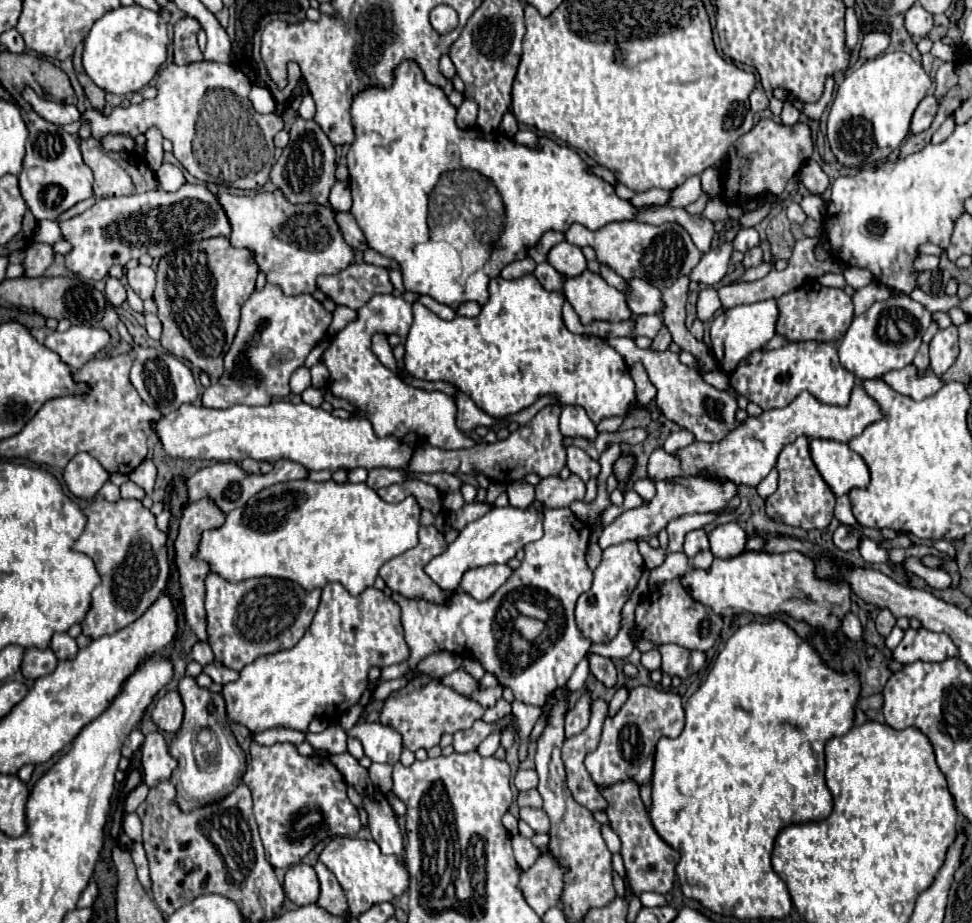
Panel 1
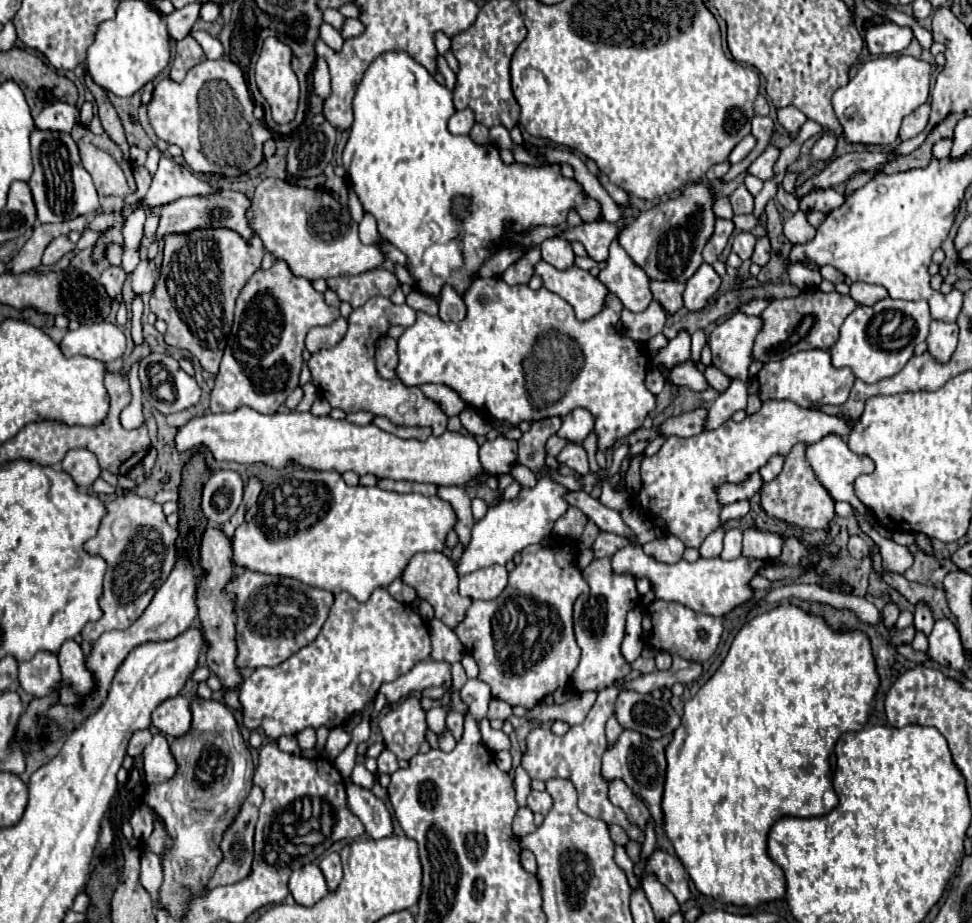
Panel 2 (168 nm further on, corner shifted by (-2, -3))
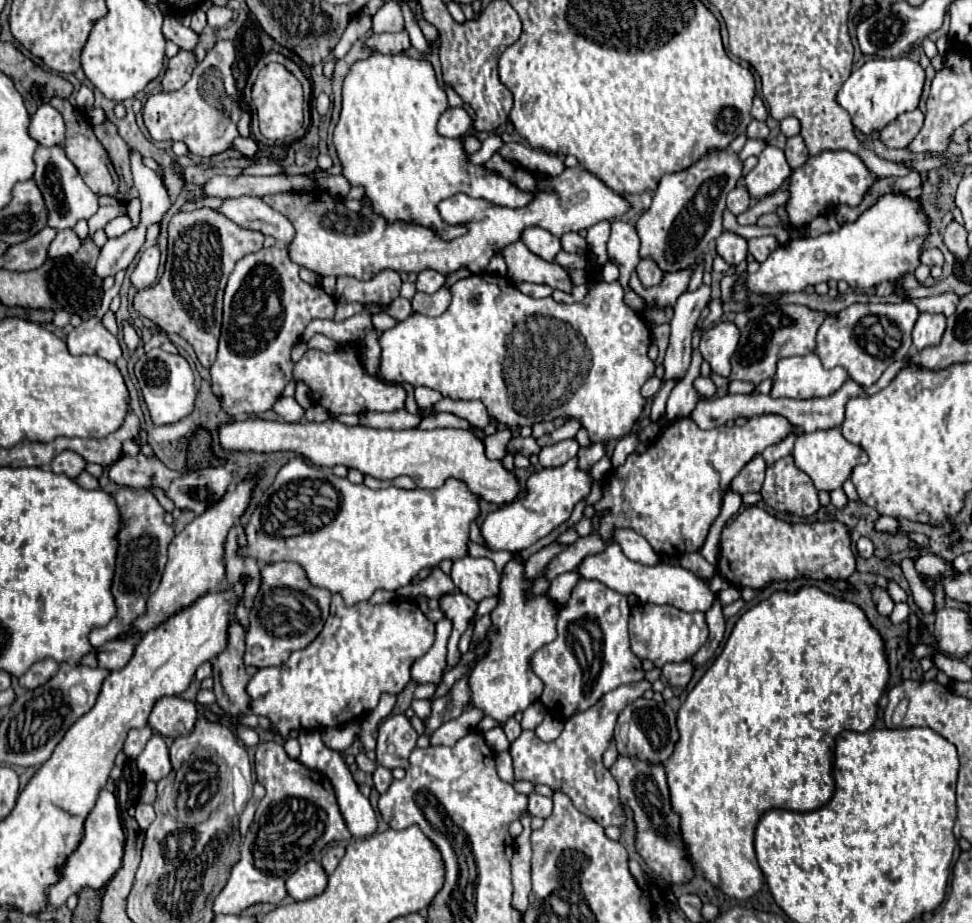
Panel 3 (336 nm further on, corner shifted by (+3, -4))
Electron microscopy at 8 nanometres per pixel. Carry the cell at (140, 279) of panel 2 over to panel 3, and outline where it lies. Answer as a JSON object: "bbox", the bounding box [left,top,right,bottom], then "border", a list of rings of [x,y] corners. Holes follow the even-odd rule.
{"bbox":[131,246,161,290],"border":[[[151,246],[141,254],[139,264],[131,274],[131,282],[133,282],[135,288],[141,290],[141,288],[147,288],[147,286],[151,286],[155,282],[157,268],[159,268],[159,258],[161,258],[159,246]]]}

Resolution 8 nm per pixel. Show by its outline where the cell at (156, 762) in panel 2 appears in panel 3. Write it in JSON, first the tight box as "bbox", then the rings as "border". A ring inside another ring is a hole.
{"bbox":[137,734,171,780],"border":[[[153,734],[143,752],[137,758],[137,768],[145,776],[145,780],[161,780],[171,772],[171,762],[169,762],[169,750],[159,734]]]}

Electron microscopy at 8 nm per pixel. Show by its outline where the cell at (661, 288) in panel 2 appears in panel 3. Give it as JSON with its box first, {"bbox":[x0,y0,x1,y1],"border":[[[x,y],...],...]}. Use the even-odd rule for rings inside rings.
{"bbox":[637,258,663,288],"border":[[[641,258],[641,260],[639,260],[639,264],[637,264],[637,274],[639,274],[641,284],[643,284],[645,288],[659,284],[661,278],[663,278],[661,268],[659,268],[659,266],[655,264],[655,260],[651,260],[651,258]]]}

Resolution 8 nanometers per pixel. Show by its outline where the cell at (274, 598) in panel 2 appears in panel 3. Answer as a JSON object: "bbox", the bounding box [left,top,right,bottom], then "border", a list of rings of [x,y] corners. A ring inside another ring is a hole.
{"bbox":[247,562,331,666],"border":[[[277,562],[269,564],[261,572],[261,586],[255,598],[255,604],[249,612],[249,632],[247,632],[247,666],[281,666],[295,650],[309,646],[321,632],[321,614],[323,622],[329,614],[331,592],[317,588],[307,580],[307,574],[299,564]]]}

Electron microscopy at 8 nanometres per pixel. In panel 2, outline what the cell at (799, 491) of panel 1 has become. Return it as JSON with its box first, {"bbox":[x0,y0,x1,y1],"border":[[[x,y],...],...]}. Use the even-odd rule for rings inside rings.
{"bbox":[762,443,834,529],"border":[[[798,443],[784,457],[782,473],[768,485],[762,485],[762,507],[770,517],[780,521],[806,527],[806,529],[826,529],[834,517],[834,499],[828,495],[824,485],[816,479],[810,463],[806,461],[806,445]]]}

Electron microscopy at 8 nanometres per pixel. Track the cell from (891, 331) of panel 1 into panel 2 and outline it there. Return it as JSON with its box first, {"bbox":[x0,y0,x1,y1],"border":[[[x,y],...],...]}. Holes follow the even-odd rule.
{"bbox":[830,299,932,383],"border":[[[882,299],[872,307],[856,307],[840,327],[840,339],[830,349],[834,367],[850,367],[864,383],[876,383],[896,375],[914,355],[914,347],[928,337],[932,323],[926,301]]]}

